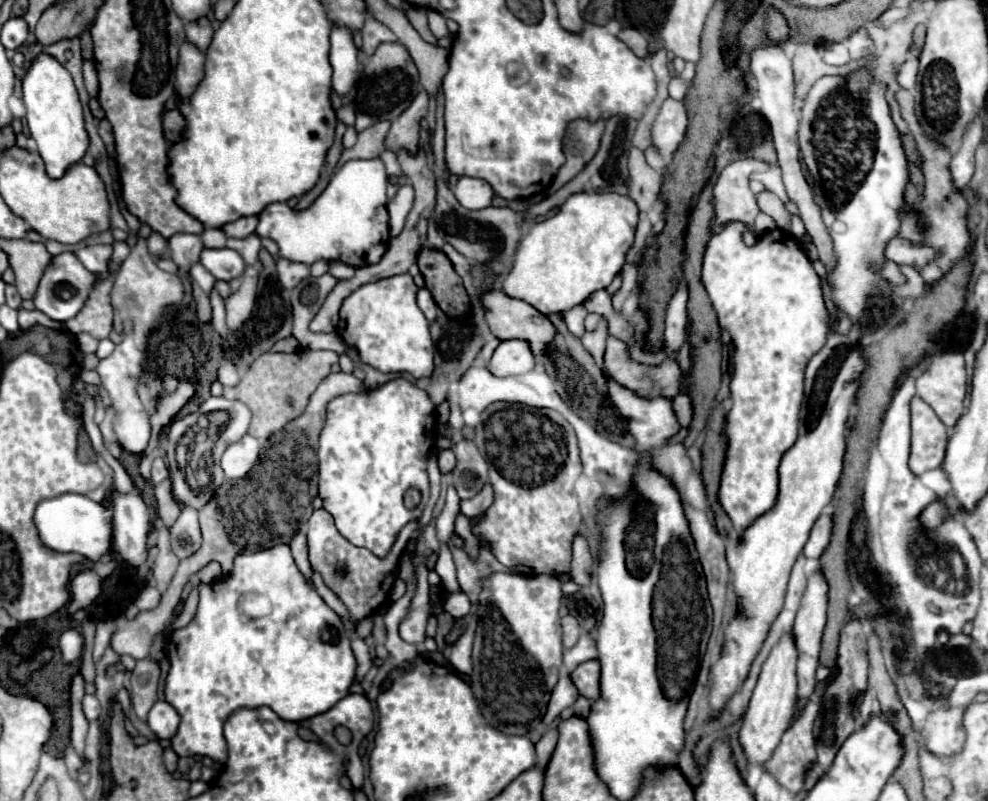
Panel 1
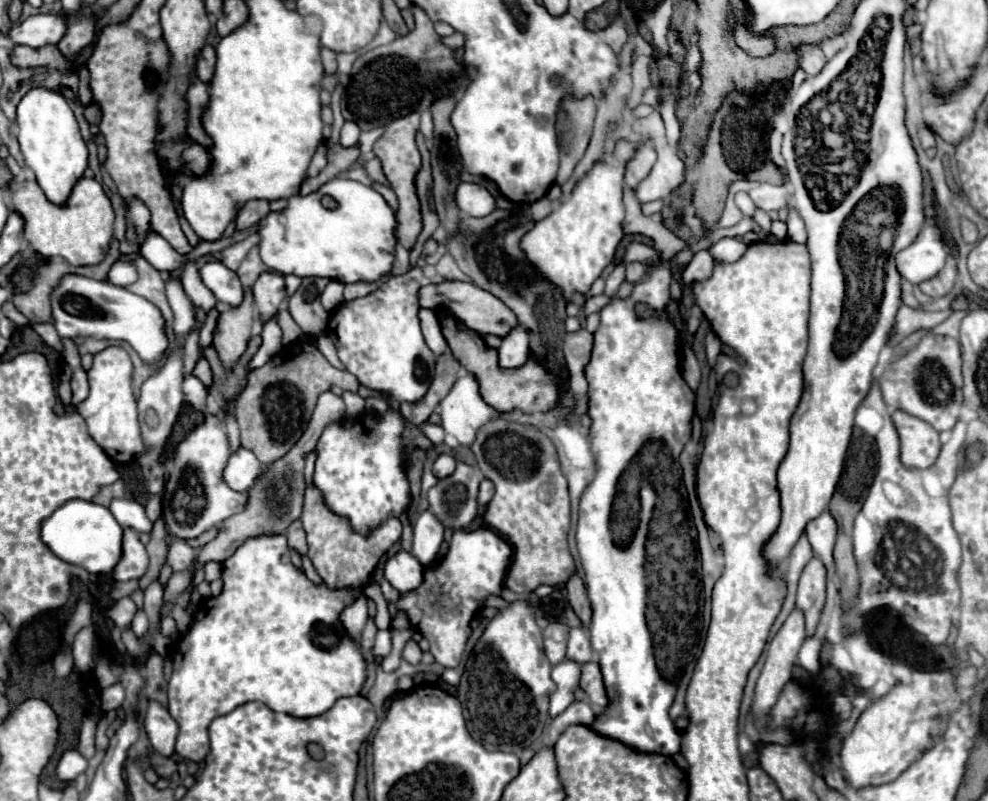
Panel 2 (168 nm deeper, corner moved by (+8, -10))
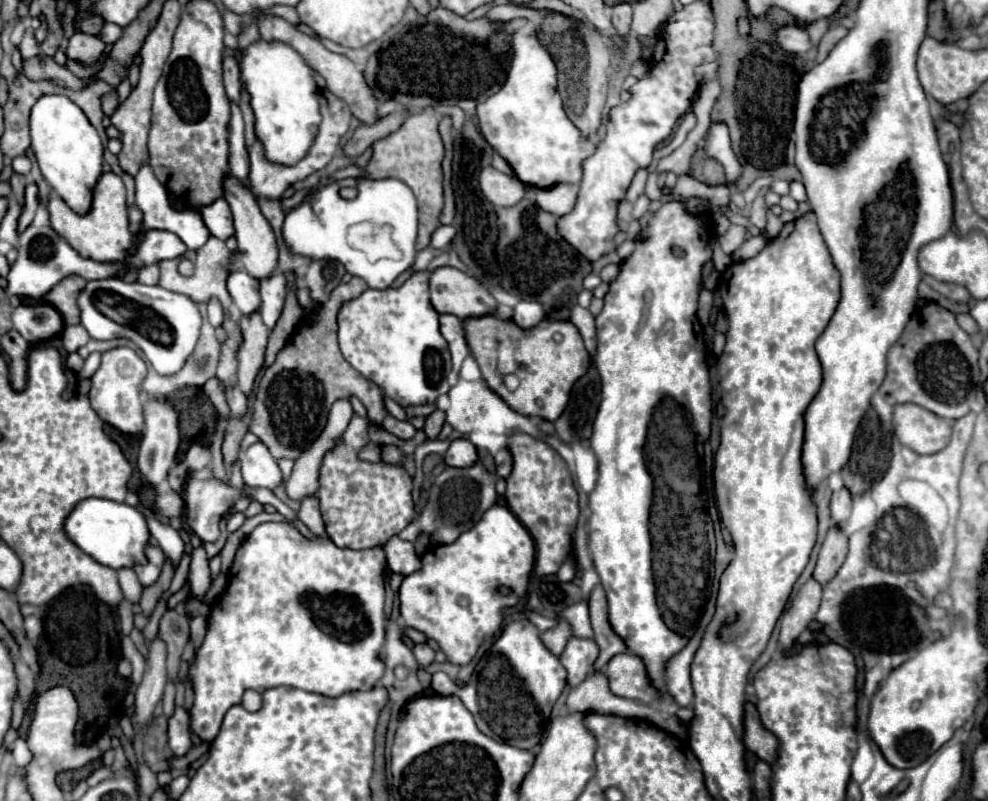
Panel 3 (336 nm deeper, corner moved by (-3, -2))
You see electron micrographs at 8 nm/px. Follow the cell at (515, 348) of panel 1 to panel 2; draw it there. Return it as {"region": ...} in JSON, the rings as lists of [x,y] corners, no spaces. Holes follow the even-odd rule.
{"region":[[[521,323],[509,331],[509,335],[503,337],[503,343],[499,347],[499,361],[503,367],[515,369],[521,367],[527,361],[529,353],[529,329]]]}

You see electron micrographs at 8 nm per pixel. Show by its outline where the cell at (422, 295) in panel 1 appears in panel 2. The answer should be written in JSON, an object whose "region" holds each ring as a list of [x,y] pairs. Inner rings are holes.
{"region":[[[421,309],[419,311],[419,319],[421,319],[421,329],[423,329],[423,337],[429,345],[429,349],[439,357],[445,355],[447,351],[447,341],[441,335],[441,323],[437,313],[429,311],[429,309]]]}

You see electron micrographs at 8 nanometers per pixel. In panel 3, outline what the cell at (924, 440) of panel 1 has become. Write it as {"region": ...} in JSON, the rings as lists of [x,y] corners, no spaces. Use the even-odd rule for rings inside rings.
{"region":[[[914,403],[896,405],[892,423],[900,443],[920,455],[938,453],[950,443],[952,435],[950,423],[920,405]]]}

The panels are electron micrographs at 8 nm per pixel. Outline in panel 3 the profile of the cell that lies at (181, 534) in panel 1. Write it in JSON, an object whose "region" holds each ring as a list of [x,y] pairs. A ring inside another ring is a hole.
{"region":[[[196,547],[190,555],[190,571],[188,571],[188,581],[192,587],[192,595],[196,599],[202,599],[206,595],[206,591],[210,589],[210,569],[208,569],[208,557],[204,547]]]}

